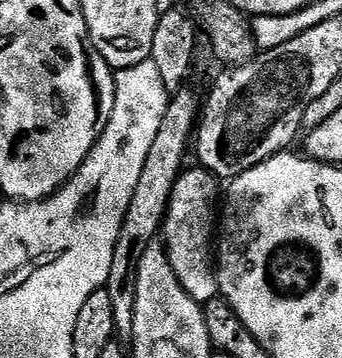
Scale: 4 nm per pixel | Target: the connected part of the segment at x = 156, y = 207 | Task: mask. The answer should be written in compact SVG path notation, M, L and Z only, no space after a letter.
M184 86L180 91L173 93L170 104L166 107L164 121L161 122L156 141L148 152L141 171L140 181L133 191L132 202L128 206L128 214L121 224L120 238L117 240L116 253L113 255L112 270L109 271L109 282L106 291L112 301L112 314L115 335L124 342L134 337L135 320L135 278L139 270L141 258L148 246L155 243L157 232L161 231L165 223L167 206L170 204L171 192L176 180L181 176L184 168L182 164L188 144L192 142L197 124L202 112L202 104L190 87Z

